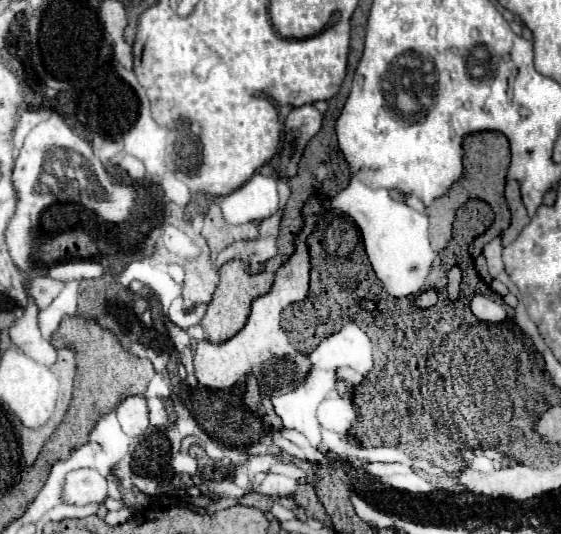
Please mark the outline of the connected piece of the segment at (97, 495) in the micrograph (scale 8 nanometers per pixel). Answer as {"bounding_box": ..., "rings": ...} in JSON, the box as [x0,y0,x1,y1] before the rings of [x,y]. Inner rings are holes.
{"bounding_box":[63,469,107,505],"rings":[[[77,469],[65,477],[63,501],[67,505],[103,503],[107,499],[107,479],[95,469]]]}

